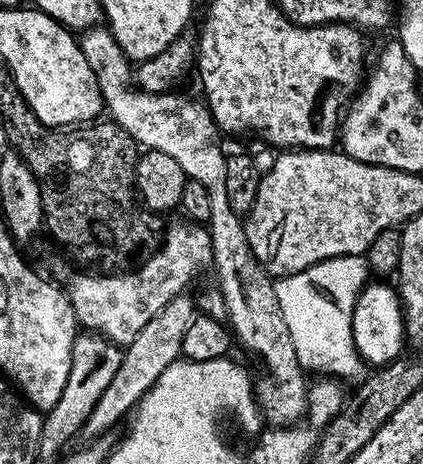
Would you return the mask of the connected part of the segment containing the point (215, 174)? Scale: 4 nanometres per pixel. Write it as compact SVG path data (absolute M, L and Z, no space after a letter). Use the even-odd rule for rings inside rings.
M98 25L95 27L89 28L86 32L84 32L79 39L81 45L81 52L83 53L83 57L87 60L87 65L90 66L91 71L95 73L96 83L100 87L101 99L106 112L108 111L111 113L110 118L112 122L117 123L121 128L127 130L127 133L131 134L131 137L135 142L137 142L140 148L146 150L153 150L163 152L169 157L174 157L175 161L178 162L180 166L182 166L183 171L186 175L186 178L193 179L199 182L199 185L206 187L207 197L210 198L210 210L212 211L211 217L209 218L208 226L210 228L210 235L212 237L211 241L211 249L213 250L213 262L211 264L212 270L217 270L217 287L221 290L221 299L225 302L225 309L229 313L229 319L227 318L228 324L231 326L232 334L235 336L236 342L238 344L241 343L243 346L246 347L247 350L250 351L251 354L254 355L257 359L262 359L265 362L265 376L262 377L260 380L259 378L256 380L255 383L255 398L257 400L257 406L263 416L264 422L266 424L272 425L274 428L279 427L290 427L293 424L300 424L302 420L306 418L306 390L307 390L307 378L306 372L303 370L301 366L301 362L299 361L299 357L295 353L295 345L291 342L291 329L287 325L287 321L283 321L283 309L279 309L279 297L277 296L277 285L274 279L274 276L270 275L268 271L265 270L265 267L261 262L257 260L255 257L255 253L251 253L251 245L247 241L247 235L245 232L237 231L237 233L233 234L230 238L228 235L229 227L228 224L231 222L236 222L236 215L233 214L233 211L227 205L219 205L219 201L224 201L227 197L227 159L228 156L226 152L222 152L216 139L215 133L217 134L217 126L213 120L213 116L209 112L208 106L205 106L202 102L195 102L191 99L187 99L185 97L181 97L179 95L173 95L171 91L166 91L163 93L149 93L145 91L140 91L136 88L131 87L131 89L127 89L127 79L129 83L129 76L132 74L133 65L132 62L126 57L126 55L122 51L122 47L115 41L113 34L110 33L109 29L106 26Z

